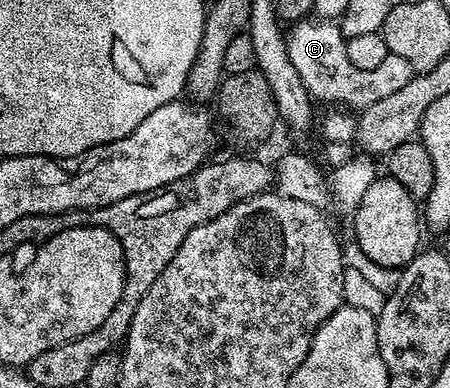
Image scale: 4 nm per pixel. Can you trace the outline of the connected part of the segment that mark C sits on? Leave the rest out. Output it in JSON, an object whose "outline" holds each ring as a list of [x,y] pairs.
{"outline":[[[316,18],[299,20],[289,27],[286,45],[292,66],[296,67],[311,97],[318,102],[327,100],[330,106],[345,106],[350,110],[367,108],[372,106],[372,102],[380,102],[380,98],[388,98],[388,94],[400,90],[400,86],[404,86],[404,82],[408,82],[412,75],[408,62],[392,55],[384,58],[376,70],[358,69],[348,59],[346,37],[335,21],[320,21]]]}

